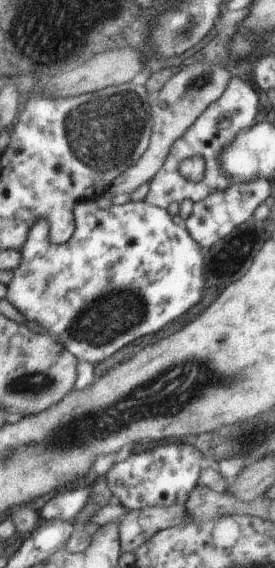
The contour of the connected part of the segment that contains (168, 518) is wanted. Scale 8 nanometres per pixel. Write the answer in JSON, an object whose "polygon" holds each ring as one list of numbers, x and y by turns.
{"polygon":[[183,505,170,507,147,507,138,511,128,511,120,525,120,551,133,552,148,538,161,529,174,527,186,522,186,511]]}

